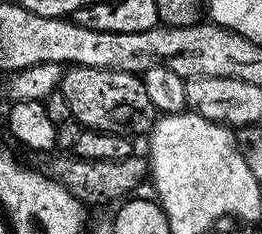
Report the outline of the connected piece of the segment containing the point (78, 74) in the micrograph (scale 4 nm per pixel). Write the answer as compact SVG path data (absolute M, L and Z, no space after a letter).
M70 67L61 77L60 92L71 105L73 119L82 129L95 132L148 133L155 123L155 109L147 98L145 81L138 73L110 68Z

